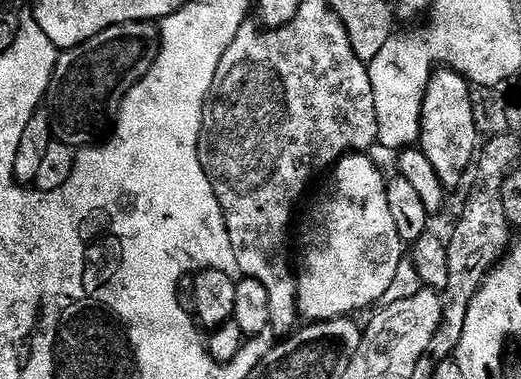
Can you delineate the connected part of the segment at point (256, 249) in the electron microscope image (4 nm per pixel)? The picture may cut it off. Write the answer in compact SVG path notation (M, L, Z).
M244 22L238 37L230 41L230 49L218 61L218 73L204 105L200 160L226 221L235 270L243 278L268 281L266 289L278 293L276 287L282 283L276 275L268 275L272 273L270 265L276 267L283 256L272 253L272 244L287 237L292 210L319 171L327 172L344 155L367 152L368 146L376 143L376 114L367 66L354 53L345 28L334 29L330 43L320 45L318 53L310 53L312 45L292 45L290 37L272 37L272 29L261 29L253 23Z

